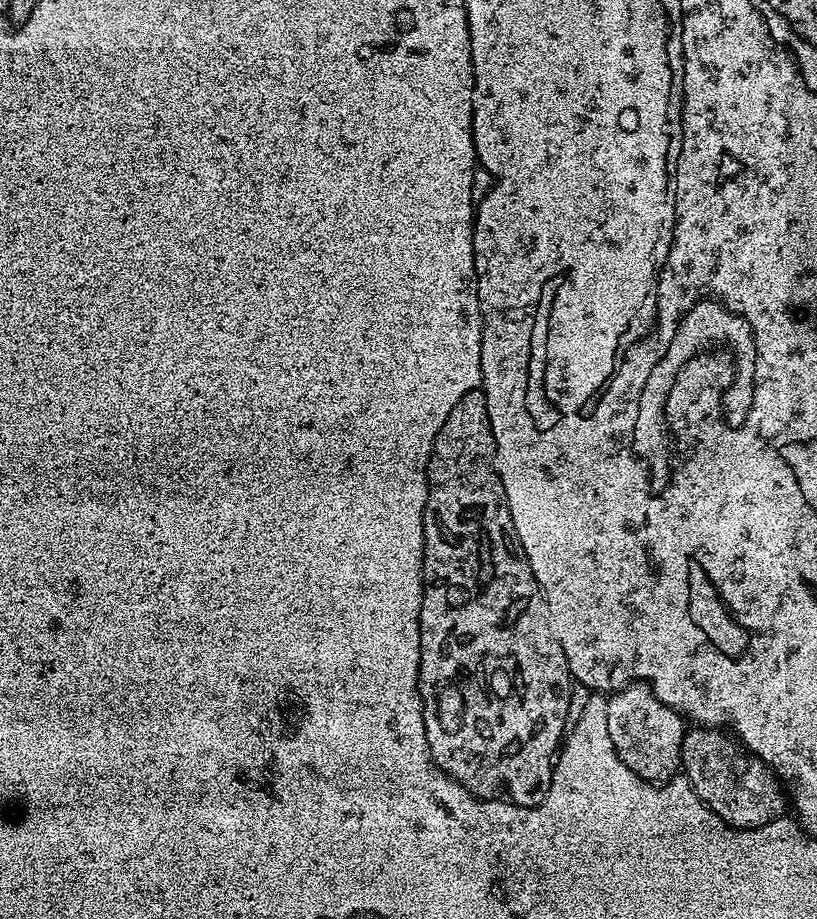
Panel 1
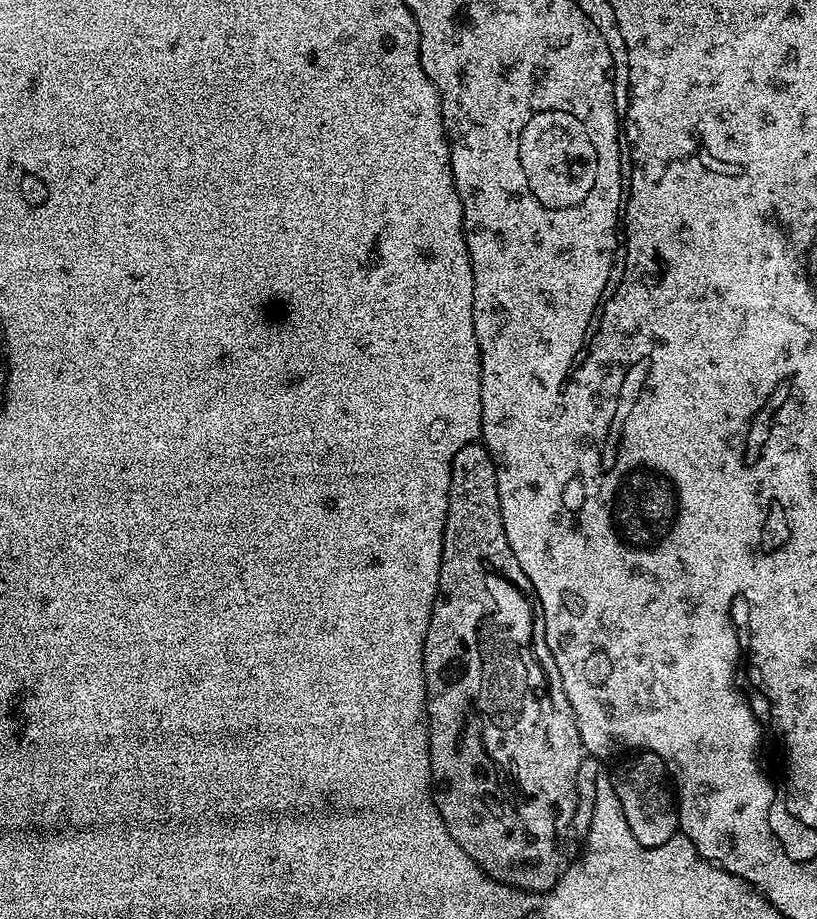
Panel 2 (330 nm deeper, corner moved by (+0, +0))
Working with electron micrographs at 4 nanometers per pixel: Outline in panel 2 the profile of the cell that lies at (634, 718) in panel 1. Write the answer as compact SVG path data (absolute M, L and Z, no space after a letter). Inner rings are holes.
M640 750L629 756L632 756L629 760L611 769L614 794L618 794L618 802L622 802L622 814L626 814L626 822L634 838L644 848L657 848L671 836L677 835L680 826L668 767L664 765L664 759L653 752Z

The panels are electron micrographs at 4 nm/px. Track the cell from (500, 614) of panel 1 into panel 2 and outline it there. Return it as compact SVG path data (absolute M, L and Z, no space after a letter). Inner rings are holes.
M465 442L452 456L452 477L450 478L450 494L448 495L448 513L444 527L444 545L442 546L442 562L436 601L430 614L430 626L424 639L424 681L428 695L428 749L430 750L430 770L432 771L432 790L436 805L442 814L442 822L446 822L446 830L450 830L450 838L474 858L489 876L495 880L510 884L526 892L542 892L553 888L560 877L560 835L572 824L572 815L576 812L576 775L580 772L580 759L585 759L584 747L580 745L578 726L574 718L574 710L570 706L570 698L566 698L566 690L562 686L562 674L558 674L558 662L554 662L554 654L550 654L550 646L546 646L546 626L542 606L536 597L530 578L526 578L522 566L518 566L518 558L514 558L514 550L510 550L510 542L506 542L506 530L502 522L502 510L498 498L498 478L496 467L488 449L480 442Z

